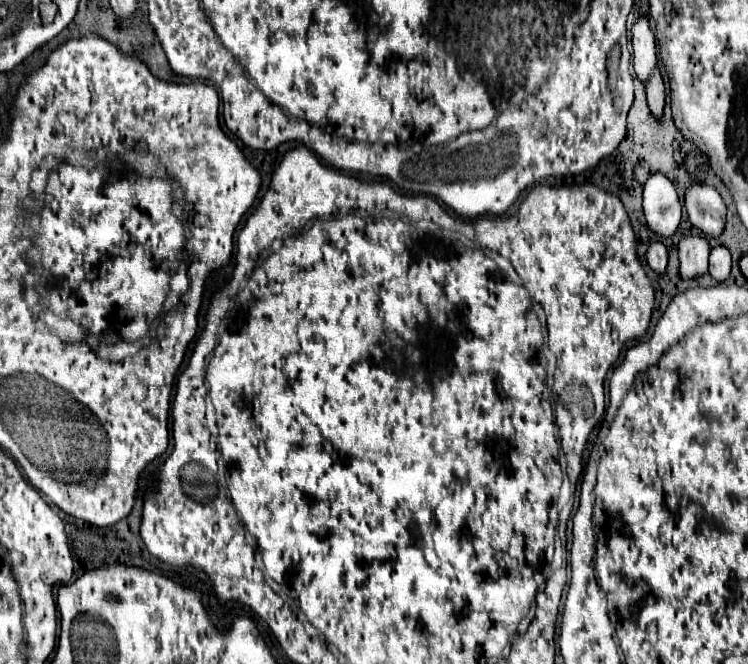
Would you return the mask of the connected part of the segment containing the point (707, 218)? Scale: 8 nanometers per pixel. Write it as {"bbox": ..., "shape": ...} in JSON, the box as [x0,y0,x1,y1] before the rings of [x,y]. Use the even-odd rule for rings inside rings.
{"bbox":[685,185,725,237],"shape":[[[693,185],[685,195],[689,221],[705,235],[719,237],[725,229],[725,203],[715,187]]]}

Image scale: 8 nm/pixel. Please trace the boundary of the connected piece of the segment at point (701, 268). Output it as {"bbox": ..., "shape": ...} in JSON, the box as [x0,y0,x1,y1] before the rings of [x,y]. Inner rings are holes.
{"bbox":[679,235,709,277],"shape":[[[687,235],[679,241],[679,261],[683,277],[701,277],[709,267],[709,243],[705,237]]]}

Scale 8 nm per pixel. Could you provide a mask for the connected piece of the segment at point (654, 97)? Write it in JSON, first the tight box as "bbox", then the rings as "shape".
{"bbox":[647,69,665,119],"shape":[[[659,69],[655,71],[655,75],[651,75],[651,81],[647,83],[647,101],[649,101],[651,115],[655,119],[661,119],[663,107],[665,107],[665,87],[663,87],[663,79],[661,79]]]}

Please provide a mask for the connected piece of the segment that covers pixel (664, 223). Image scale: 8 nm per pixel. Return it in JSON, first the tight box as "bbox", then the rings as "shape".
{"bbox":[643,173,681,237],"shape":[[[655,173],[643,185],[643,211],[647,225],[661,237],[671,237],[681,223],[681,203],[675,185],[663,173]]]}

